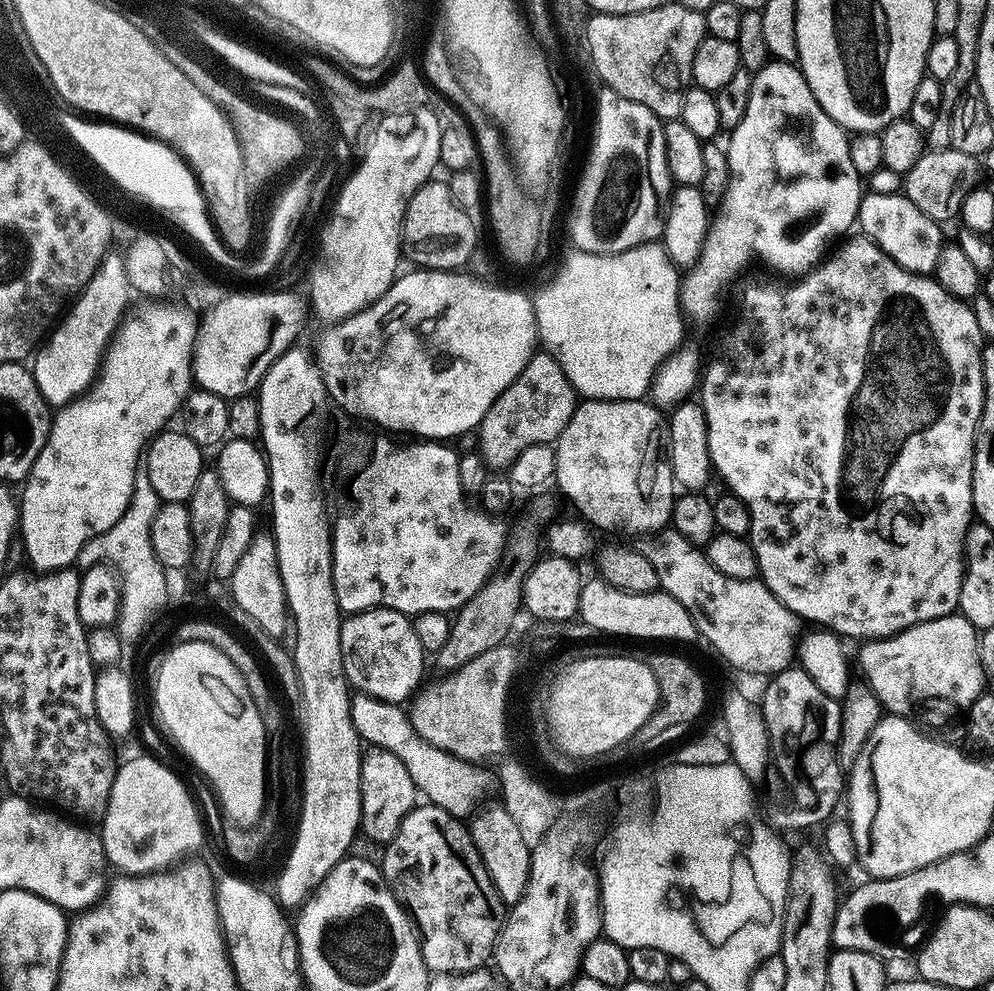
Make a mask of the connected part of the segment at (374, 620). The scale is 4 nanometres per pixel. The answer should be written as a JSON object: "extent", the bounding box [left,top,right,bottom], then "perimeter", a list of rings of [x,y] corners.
{"extent":[340,608,426,704],"perimeter":[[[371,608],[365,612],[349,615],[340,626],[340,645],[342,646],[342,662],[344,674],[353,689],[363,695],[373,696],[375,700],[385,700],[387,704],[405,703],[421,687],[420,679],[424,676],[424,658],[426,651],[419,641],[415,623],[402,612],[389,608]]]}

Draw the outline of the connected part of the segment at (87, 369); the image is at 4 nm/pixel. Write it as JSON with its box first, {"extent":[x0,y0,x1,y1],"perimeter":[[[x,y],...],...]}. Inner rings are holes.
{"extent":[30,251,134,405],"perimeter":[[[109,251],[90,282],[75,297],[66,315],[51,329],[46,343],[35,353],[36,365],[31,365],[30,371],[38,382],[38,390],[49,405],[71,405],[93,387],[92,379],[95,378],[96,371],[101,371],[102,361],[125,319],[124,311],[134,298],[124,262],[125,257],[120,252]]]}

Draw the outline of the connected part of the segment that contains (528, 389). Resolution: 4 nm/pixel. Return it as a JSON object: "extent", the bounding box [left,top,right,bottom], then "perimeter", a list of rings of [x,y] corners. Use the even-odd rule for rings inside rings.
{"extent":[478,350,578,470],"perimeter":[[[546,350],[537,351],[514,382],[490,406],[478,429],[484,460],[492,470],[511,466],[527,447],[551,445],[570,422],[578,403],[578,393],[566,378],[560,363]]]}

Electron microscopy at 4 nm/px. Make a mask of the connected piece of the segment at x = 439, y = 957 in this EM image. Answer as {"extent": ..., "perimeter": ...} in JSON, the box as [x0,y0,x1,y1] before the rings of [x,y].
{"extent":[382,802,506,974],"perimeter":[[[427,802],[409,812],[404,819],[396,839],[392,841],[384,856],[382,871],[409,916],[412,917],[420,938],[420,953],[429,973],[465,974],[483,969],[493,955],[496,939],[500,936],[502,921],[506,916],[506,904],[500,901],[501,893],[492,885],[492,879],[484,865],[484,859],[472,841],[467,823],[452,817],[447,808],[437,808]]]}

